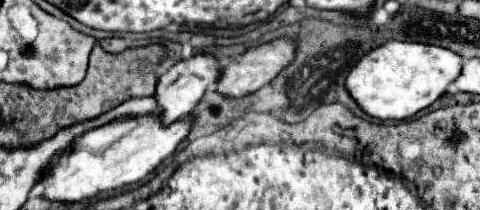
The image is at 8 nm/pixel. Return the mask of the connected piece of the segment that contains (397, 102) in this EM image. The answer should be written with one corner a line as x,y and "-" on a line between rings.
387,41
363,55
349,69
345,89
369,117
381,121
403,121
437,101
449,83
461,73
461,63
463,57
437,45

